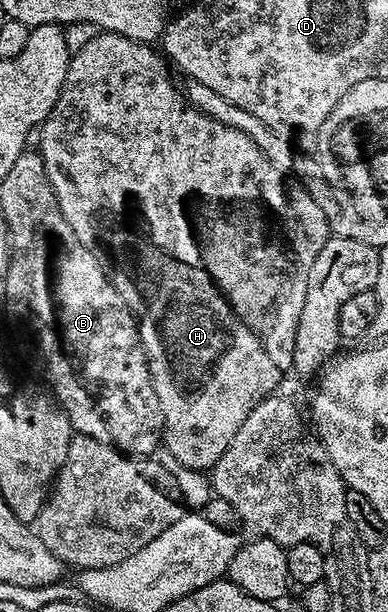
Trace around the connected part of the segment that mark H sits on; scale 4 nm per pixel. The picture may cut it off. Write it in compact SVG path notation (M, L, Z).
M101 32L73 53L68 59L62 92L39 127L41 142L38 153L44 162L50 188L54 188L58 208L62 216L66 216L66 224L70 224L74 236L82 240L85 248L96 255L108 281L136 317L136 325L140 327L140 343L144 345L148 357L152 387L162 408L162 442L165 447L168 445L167 453L186 468L208 472L220 459L222 452L230 448L230 440L234 440L238 428L242 427L242 422L256 403L271 395L277 389L275 386L290 374L294 360L294 336L298 332L302 304L306 304L306 280L310 280L310 268L314 268L314 260L318 260L318 252L322 252L328 242L330 231L326 216L322 216L322 208L314 204L303 186L295 180L289 180L285 171L270 164L270 160L262 156L258 144L254 144L246 132L218 124L218 120L206 116L188 103L183 89L178 82L176 86L172 79L173 71L165 55L159 49L152 49L156 48L147 42L135 42L121 34Z

